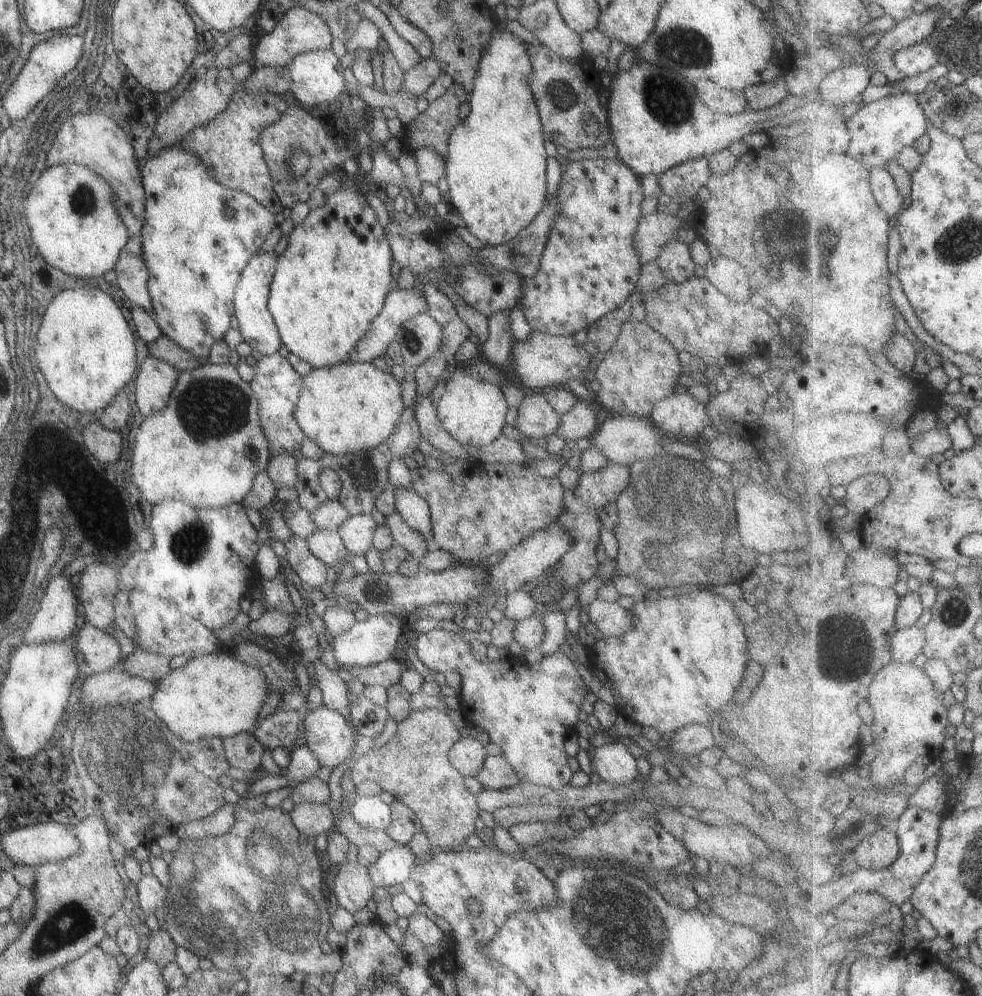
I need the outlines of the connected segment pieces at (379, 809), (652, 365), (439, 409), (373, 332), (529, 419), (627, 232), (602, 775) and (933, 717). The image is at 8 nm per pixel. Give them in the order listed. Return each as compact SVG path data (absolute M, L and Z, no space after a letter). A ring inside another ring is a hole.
M357 795L348 806L351 818L363 828L383 831L390 823L389 805L381 801L378 795Z
M632 318L623 322L613 346L602 355L594 369L599 382L595 400L612 414L648 417L653 403L673 392L682 373L673 345L643 321Z
M456 364L434 404L434 411L442 430L447 435L463 446L467 444L478 449L500 435L501 428L505 425L503 417L507 407L508 404L497 385L467 376L462 372L461 366Z
M415 287L388 290L381 310L353 350L350 350L348 360L370 362L381 356L389 343L395 340L401 324L416 314L427 312L428 304L424 296L423 293L418 293Z
M541 393L525 395L517 406L518 416L515 416L514 427L529 440L554 434L560 423L557 414Z
M618 159L575 160L561 172L556 213L537 272L520 279L519 308L531 330L573 335L620 307L634 290L639 264L633 235L644 196L639 177Z
M611 742L594 748L593 766L601 781L624 785L637 779L635 759L624 745L623 742Z
M891 661L883 665L869 690L869 704L875 710L875 732L879 736L877 744L881 746L881 754L871 768L871 778L878 785L897 784L899 780L903 781L905 772L919 757L939 754L949 724L949 707L943 702L943 693L935 688L932 678L927 678L923 669L913 663Z

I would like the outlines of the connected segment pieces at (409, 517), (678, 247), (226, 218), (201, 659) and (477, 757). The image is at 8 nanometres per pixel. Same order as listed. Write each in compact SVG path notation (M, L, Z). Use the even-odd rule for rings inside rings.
M396 488L394 492L394 510L417 534L423 536L428 547L432 545L432 532L427 503L413 490Z
M671 239L658 252L654 260L665 280L680 283L693 276L693 262L689 257L688 245Z
M179 144L165 147L152 157L145 156L144 160L140 178L144 192L144 221L140 237L143 264L148 274L150 314L172 343L191 353L199 365L204 365L210 346L221 340L229 328L232 297L241 269L276 227L275 219L248 194L214 181L202 162Z
M216 648L209 654L193 657L183 666L165 673L156 683L153 694L147 698L147 704L153 714L175 736L186 743L192 743L197 739L209 737L222 739L251 731L257 722L257 712L259 712L266 694L266 682L259 669L243 664L227 652Z
M470 736L460 737L447 753L449 764L455 770L458 770L464 777L474 778L486 755L484 746Z

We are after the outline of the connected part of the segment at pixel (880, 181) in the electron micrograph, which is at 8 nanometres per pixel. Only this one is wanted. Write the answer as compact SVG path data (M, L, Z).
M875 169L871 172L870 178L873 192L875 192L881 208L888 213L889 218L899 216L901 206L903 206L903 195L898 189L893 175L887 169Z

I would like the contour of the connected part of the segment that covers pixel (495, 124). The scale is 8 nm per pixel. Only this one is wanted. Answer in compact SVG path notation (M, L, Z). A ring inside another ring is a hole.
M493 29L479 59L468 94L469 113L453 127L446 140L443 177L448 190L446 200L458 212L469 234L485 245L510 241L540 211L545 199L545 150L538 112L528 87L530 60L524 44L508 31Z

